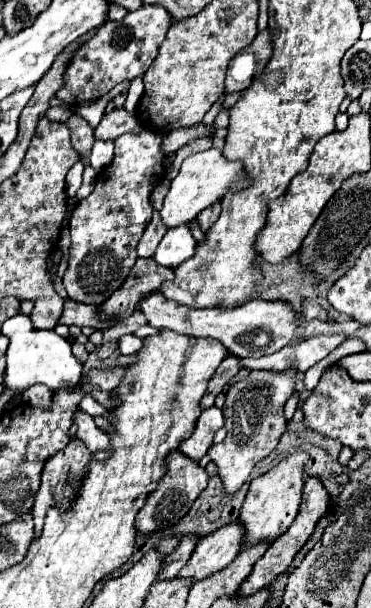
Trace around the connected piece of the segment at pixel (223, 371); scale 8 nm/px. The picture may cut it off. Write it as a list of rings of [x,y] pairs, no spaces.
[[[229,356],[227,360],[223,360],[223,362],[219,364],[219,368],[217,368],[215,374],[211,376],[209,386],[207,386],[207,392],[205,392],[205,396],[203,396],[201,404],[199,404],[201,410],[213,406],[217,394],[223,392],[223,388],[229,384],[229,380],[231,380],[239,370],[241,370],[241,366],[239,366],[239,358],[237,358],[237,356]]]

